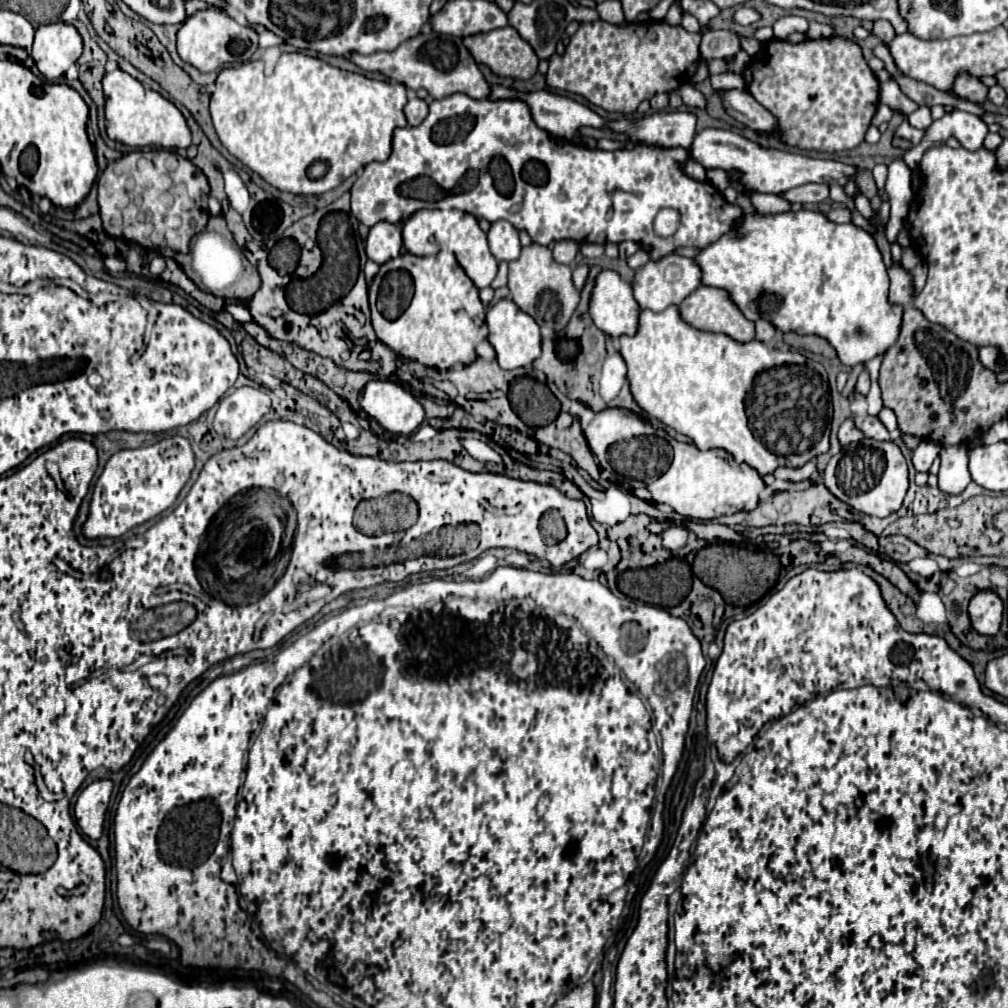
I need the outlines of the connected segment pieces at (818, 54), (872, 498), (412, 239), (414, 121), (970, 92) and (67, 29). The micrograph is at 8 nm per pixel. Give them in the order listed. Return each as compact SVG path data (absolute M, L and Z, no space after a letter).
M840 36L800 44L766 42L744 70L744 82L748 92L776 116L782 142L822 152L856 148L864 140L880 94L860 46Z
M864 438L842 456L838 466L838 480L840 488L828 488L838 500L856 512L886 518L892 512L898 512L902 506L908 490L908 466L894 442L876 442L872 438Z
M418 210L404 222L402 244L410 254L428 256L440 250L450 250L456 254L458 264L464 268L466 276L476 284L476 288L486 288L498 272L498 262L488 250L486 232L478 226L478 220L470 214L460 214L456 210Z
M410 98L408 104L404 106L404 114L406 114L406 120L408 120L408 126L418 126L426 114L428 114L428 104L420 98Z
M960 72L954 80L954 94L958 94L964 100L982 102L986 98L986 92L988 88L976 76L966 76L966 72Z
M54 22L38 26L30 56L40 74L52 82L60 78L82 54L82 38L72 24Z

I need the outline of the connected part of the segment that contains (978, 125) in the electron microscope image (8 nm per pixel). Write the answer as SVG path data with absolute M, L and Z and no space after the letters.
M954 110L952 114L946 114L942 116L940 120L932 122L932 126L926 130L926 136L924 140L918 144L918 146L912 146L904 156L902 160L906 162L906 166L910 170L914 170L922 158L922 154L936 142L944 142L948 140L950 136L958 138L958 142L966 148L966 150L978 150L982 148L982 142L988 134L988 126L974 114L968 114L968 112L960 112L960 110Z

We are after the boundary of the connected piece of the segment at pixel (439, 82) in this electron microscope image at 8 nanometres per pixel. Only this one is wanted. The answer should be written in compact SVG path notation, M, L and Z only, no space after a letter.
M436 32L418 34L416 38L406 40L406 44L400 44L394 52L374 52L368 56L352 52L348 54L348 60L366 72L380 72L392 82L400 82L410 90L426 88L434 100L446 98L456 92L468 94L470 98L476 100L484 100L490 92L490 86L484 80L482 72L478 70L474 58L468 54L462 40L456 36L446 36Z

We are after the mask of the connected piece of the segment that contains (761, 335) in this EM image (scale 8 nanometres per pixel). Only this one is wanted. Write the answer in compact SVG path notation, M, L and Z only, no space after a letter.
M758 320L756 322L756 340L766 344L766 342L772 340L774 334L776 334L776 328L770 322L766 322L766 320Z

